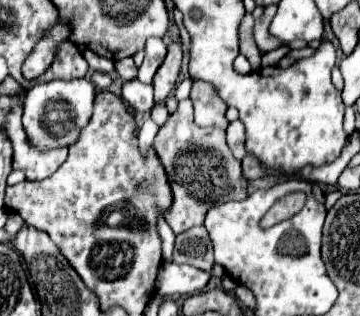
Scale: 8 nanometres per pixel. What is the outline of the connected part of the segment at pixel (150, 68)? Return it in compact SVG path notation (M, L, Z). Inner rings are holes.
M149 38L145 44L145 60L138 69L137 78L141 82L151 84L155 75L155 70L161 66L163 58L167 54L167 46L161 38Z

